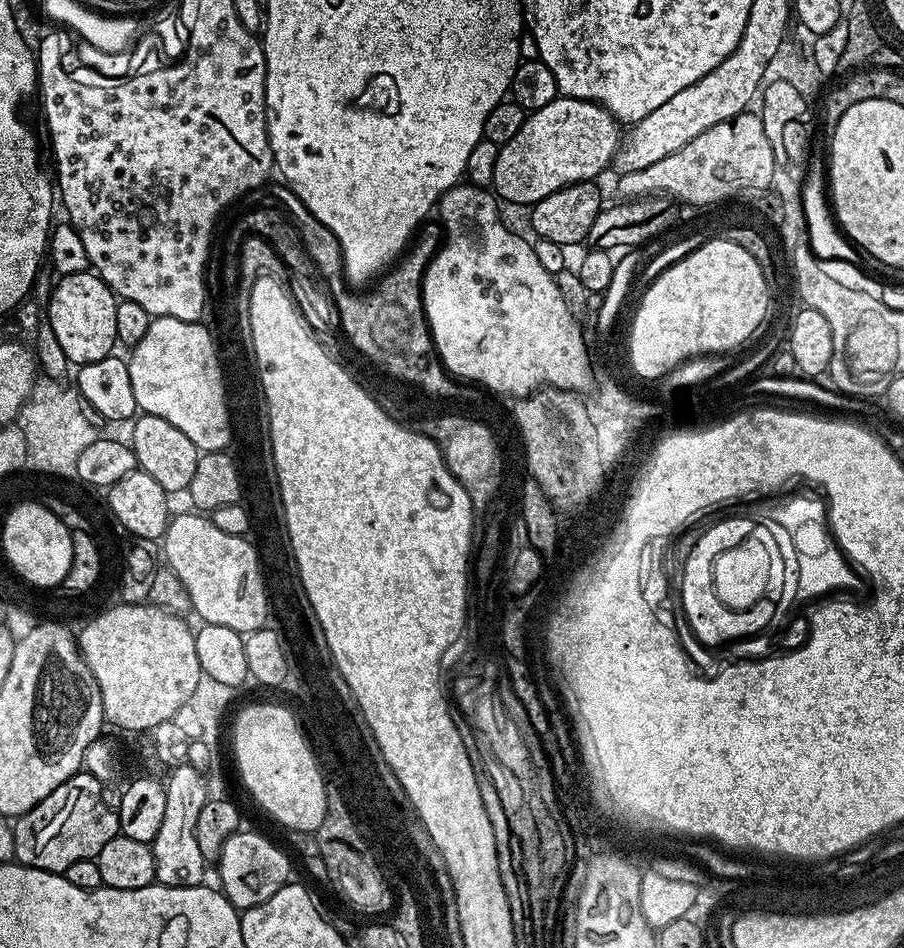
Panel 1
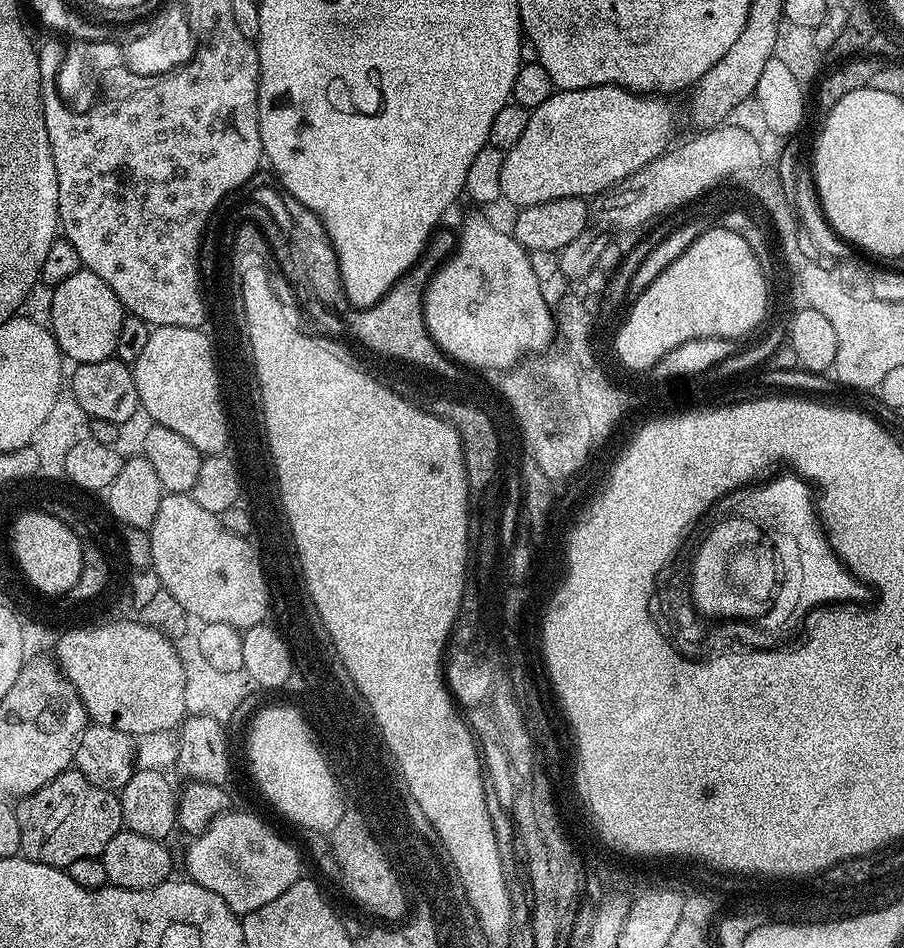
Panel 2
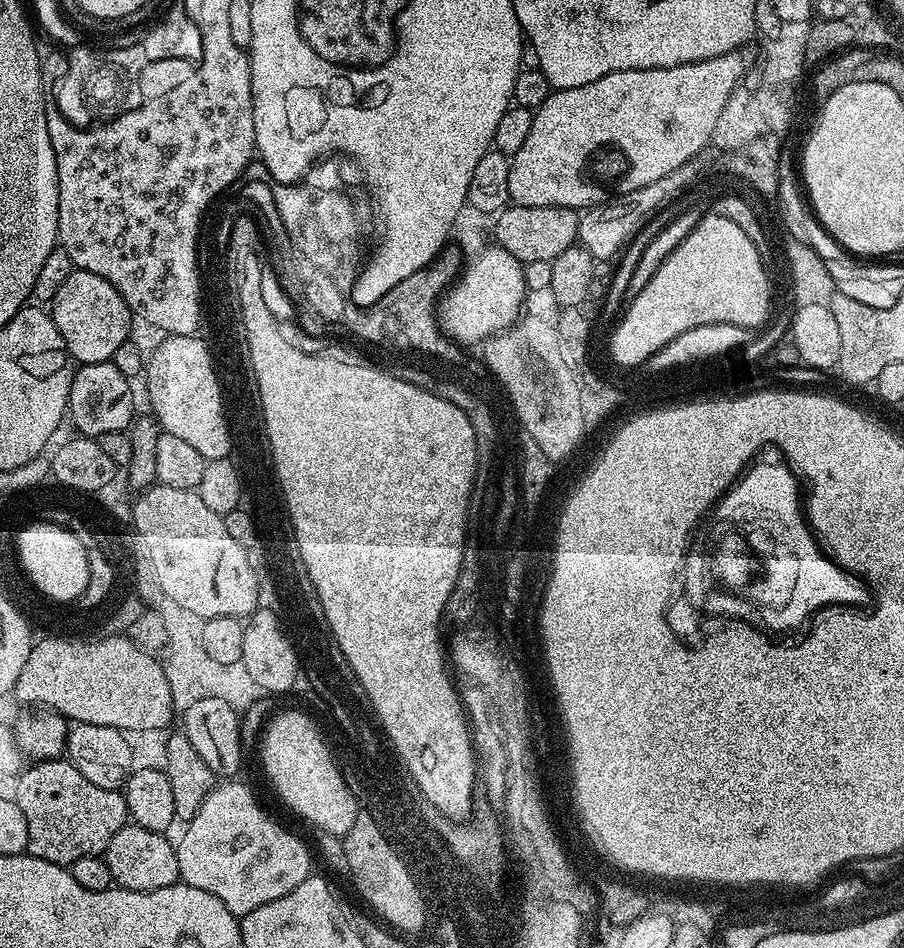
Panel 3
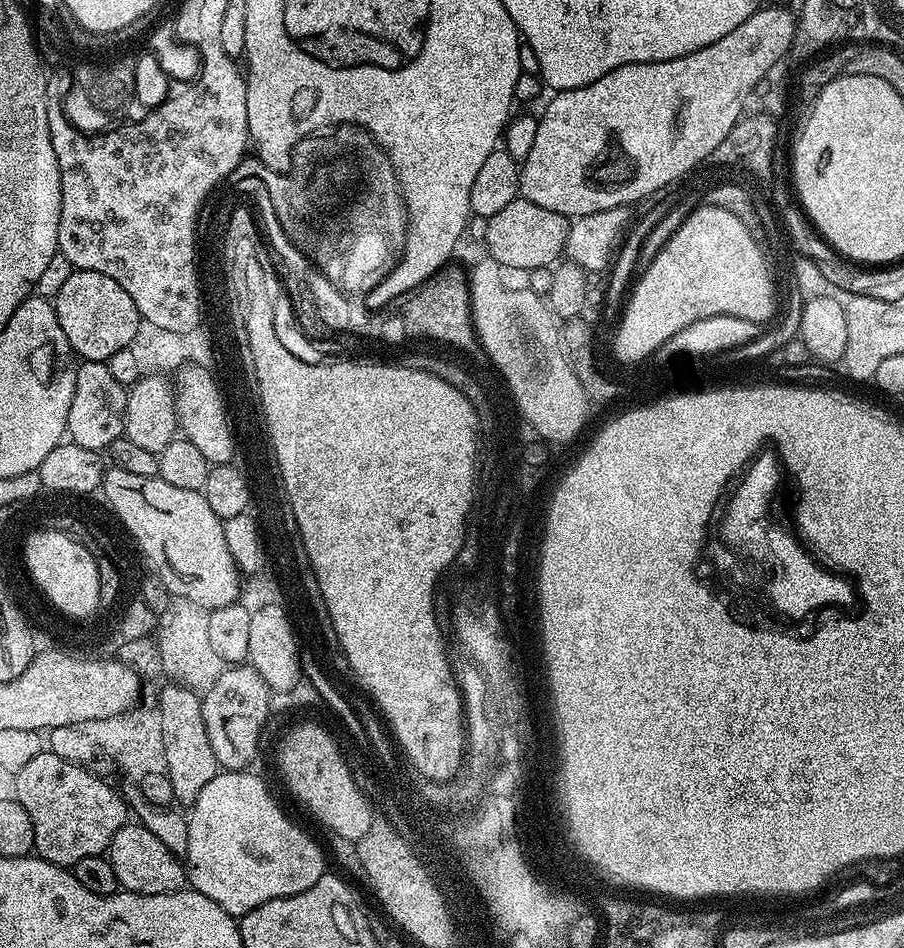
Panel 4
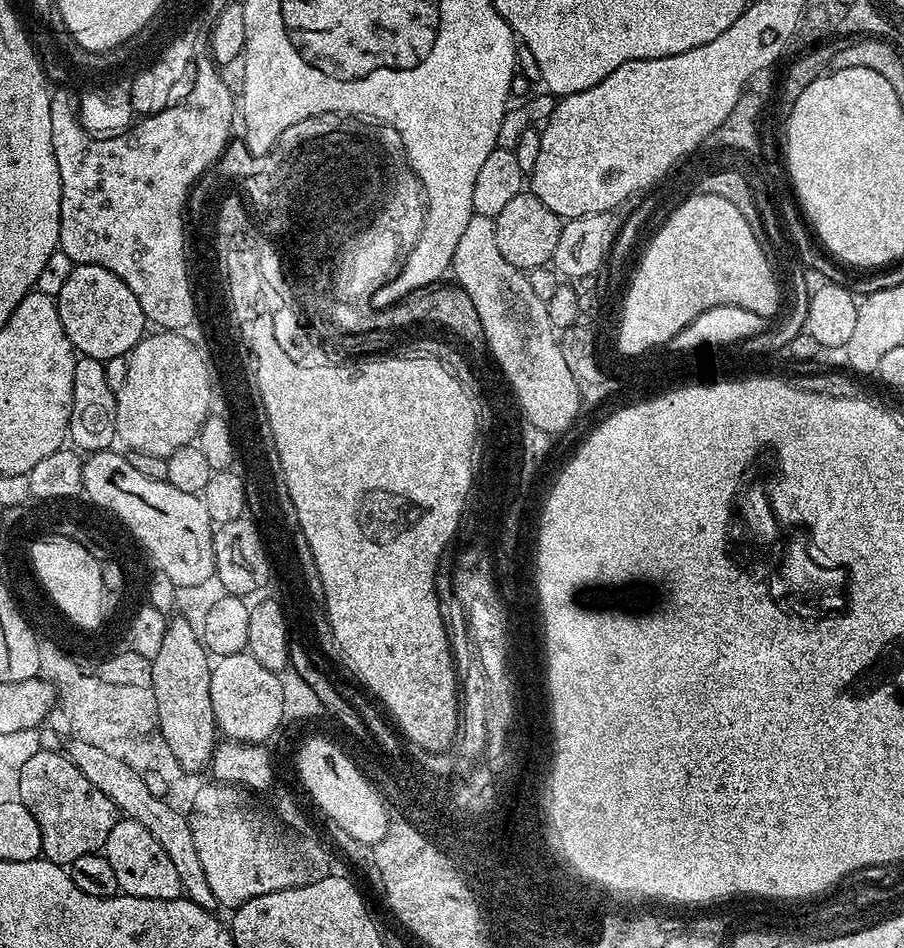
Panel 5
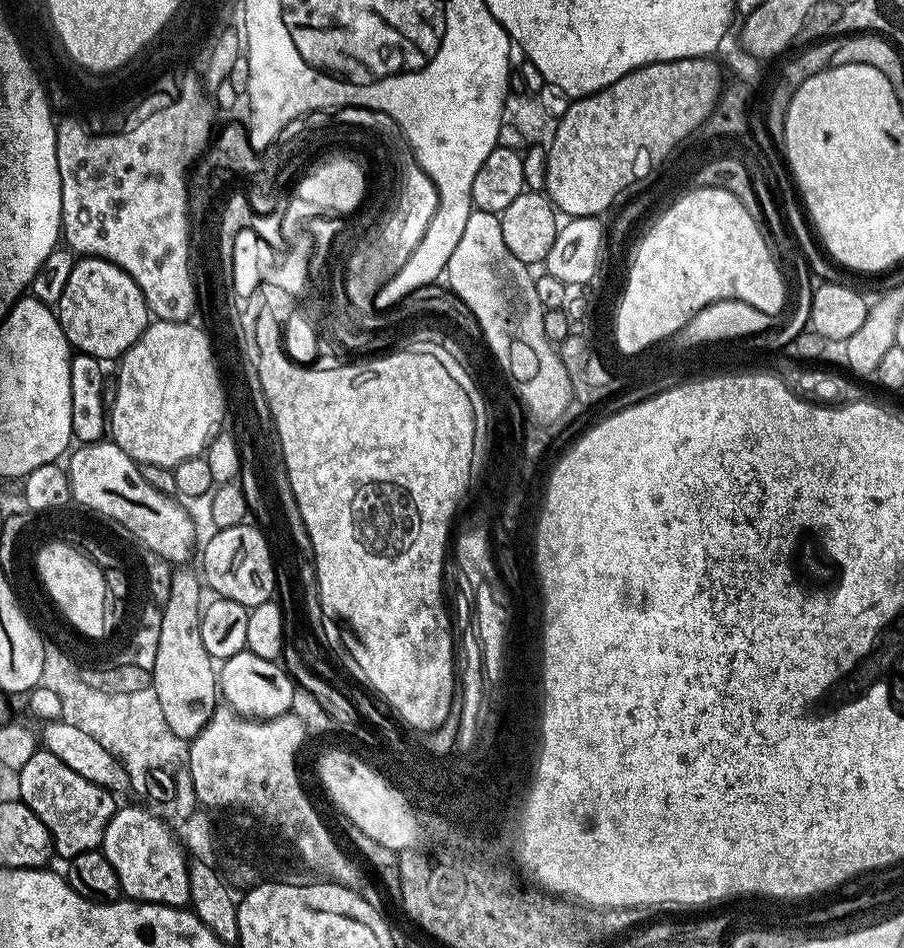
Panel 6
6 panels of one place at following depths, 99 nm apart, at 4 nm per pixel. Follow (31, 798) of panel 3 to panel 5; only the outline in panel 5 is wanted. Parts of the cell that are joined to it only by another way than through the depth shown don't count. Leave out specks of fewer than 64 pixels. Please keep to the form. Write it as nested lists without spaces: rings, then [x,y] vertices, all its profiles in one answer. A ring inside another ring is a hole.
[[[39,751],[21,766],[18,778],[20,800],[34,814],[38,830],[42,834],[40,851],[43,859],[61,866],[71,866],[74,858],[82,854],[100,852],[110,830],[114,830],[118,813],[114,802],[74,766],[67,755],[57,752]]]

